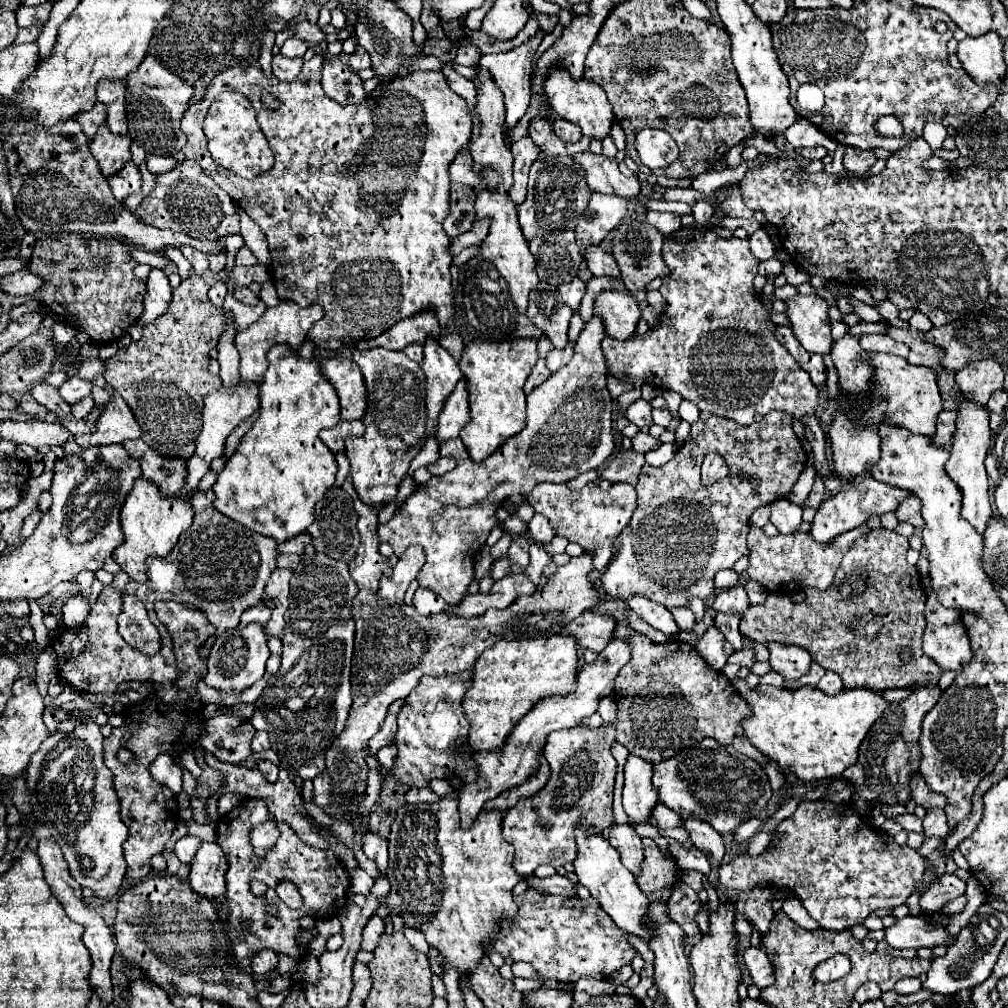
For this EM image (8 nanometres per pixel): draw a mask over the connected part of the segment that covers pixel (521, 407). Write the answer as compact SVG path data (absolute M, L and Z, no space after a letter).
M513 339L513 341L471 341L463 349L461 371L467 381L471 421L461 431L461 439L473 461L483 461L509 437L517 435L525 427L525 393L523 385L531 367L537 363L537 341Z

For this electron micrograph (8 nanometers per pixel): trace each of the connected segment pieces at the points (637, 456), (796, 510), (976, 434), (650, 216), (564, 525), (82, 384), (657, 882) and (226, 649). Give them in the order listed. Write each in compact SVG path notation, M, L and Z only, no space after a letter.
M633 449L621 451L603 469L601 479L607 479L611 483L631 483L631 485L635 485L643 465L645 465L645 457L641 453L637 453Z
M781 499L781 501L775 501L771 507L771 523L779 529L779 533L783 535L789 535L789 533L795 533L797 527L801 525L801 513L803 509L787 499Z
M965 395L959 397L957 403L957 429L953 433L951 443L951 457L945 465L949 477L961 487L963 493L963 509L961 515L979 531L985 531L985 525L989 521L991 511L991 499L989 499L989 487L987 487L987 471L985 471L985 457L989 451L991 441L991 429L989 429L989 411L981 403L969 401Z
M647 211L647 221L655 225L663 235L669 235L673 231L681 229L681 217L675 213L659 213L659 211Z
M541 483L527 495L527 503L549 519L559 537L567 537L593 553L595 569L605 569L613 555L613 541L627 527L637 507L637 493L631 485L613 485L609 491L603 491L597 483L587 483L581 491L573 491L567 485Z
M73 375L69 377L63 385L61 385L61 397L67 401L67 403L77 403L81 401L83 397L87 397L91 393L91 387L93 383L87 381L87 379L81 379L79 375Z
M643 839L643 871L641 877L637 877L637 885L643 893L653 893L657 889L673 887L679 879L675 861L671 857L665 857L653 839Z
M257 623L237 627L237 629L227 629L221 635L217 635L211 655L207 659L207 675L205 683L219 689L219 691L233 691L233 693L243 693L249 685L259 681L265 673L265 661L269 659L269 647L267 639L263 633L263 627Z

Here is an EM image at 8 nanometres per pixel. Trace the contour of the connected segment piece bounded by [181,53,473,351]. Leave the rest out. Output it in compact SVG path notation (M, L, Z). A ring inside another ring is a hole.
M317 53L311 61L305 61L303 71L299 73L299 77L291 83L287 81L277 81L275 77L265 77L261 73L259 65L251 65L247 69L241 69L239 65L233 65L225 71L221 71L209 85L205 97L191 105L185 111L185 117L181 119L181 131L187 135L187 145L183 147L183 155L187 159L193 159L195 163L199 163L199 167L205 171L205 175L209 175L239 207L243 207L243 211L261 227L263 235L269 241L269 253L271 253L271 279L277 287L277 295L279 299L291 299L301 307L307 307L311 303L319 303L325 311L325 317L321 321L317 321L317 325L309 331L309 339L315 341L315 345L319 349L325 351L337 351L343 347L343 341L361 341L361 339L371 339L377 337L381 333L385 333L387 329L391 329L397 321L413 317L421 311L433 311L441 323L441 327L447 327L449 321L453 319L453 287L451 287L451 255L449 255L449 237L445 237L443 231L443 219L445 213L449 213L449 161L453 161L453 157L463 149L463 145L467 145L467 141L471 139L471 115L467 109L467 103L463 97L459 97L447 83L447 77L441 71L413 71L405 77L395 79L393 83L385 85L383 89L375 91L371 97L367 97L361 105L337 105L333 99L325 97L323 89L321 89L321 63L323 63L323 55ZM219 91L239 91L245 93L245 97L251 101L255 113L257 113L257 123L261 125L261 131L265 133L265 139L271 147L271 151L275 153L275 165L273 169L267 173L267 177L259 177L257 181L245 181L241 177L237 177L235 173L229 173L227 169L217 167L217 163L213 161L209 149L207 149L207 141L205 141L205 133L203 133L203 119L205 113L211 105L211 101L215 99L215 95ZM261 91L267 93L277 93L277 99L281 101L281 105L277 109L267 109L261 103Z

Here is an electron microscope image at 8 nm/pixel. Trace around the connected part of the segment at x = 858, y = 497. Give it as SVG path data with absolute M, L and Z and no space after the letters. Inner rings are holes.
M865 475L855 477L853 483L843 485L839 493L835 493L827 501L823 501L821 509L815 513L815 521L811 525L811 535L819 543L829 543L829 541L833 541L833 537L841 535L849 529L855 529L857 525L863 525L865 521L869 521L871 515L883 515L887 511L895 511L897 505L909 495L911 495L909 491L897 489L893 485L885 485L873 477L865 477Z

